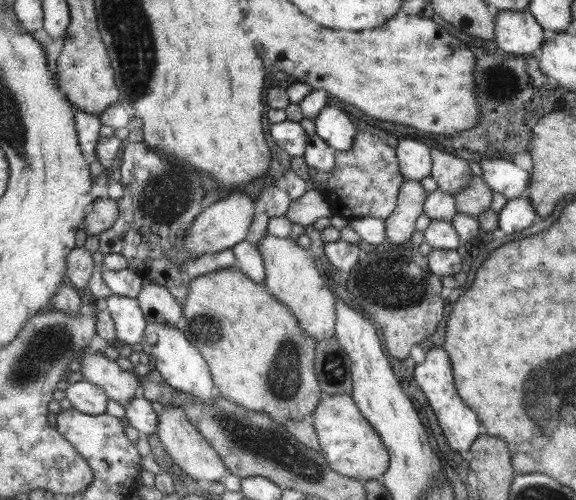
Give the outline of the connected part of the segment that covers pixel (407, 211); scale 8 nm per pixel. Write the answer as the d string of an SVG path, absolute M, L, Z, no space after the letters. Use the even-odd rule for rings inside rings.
M406 180L397 192L396 208L385 218L385 241L402 245L414 232L414 220L422 214L422 202L428 196L418 181Z

